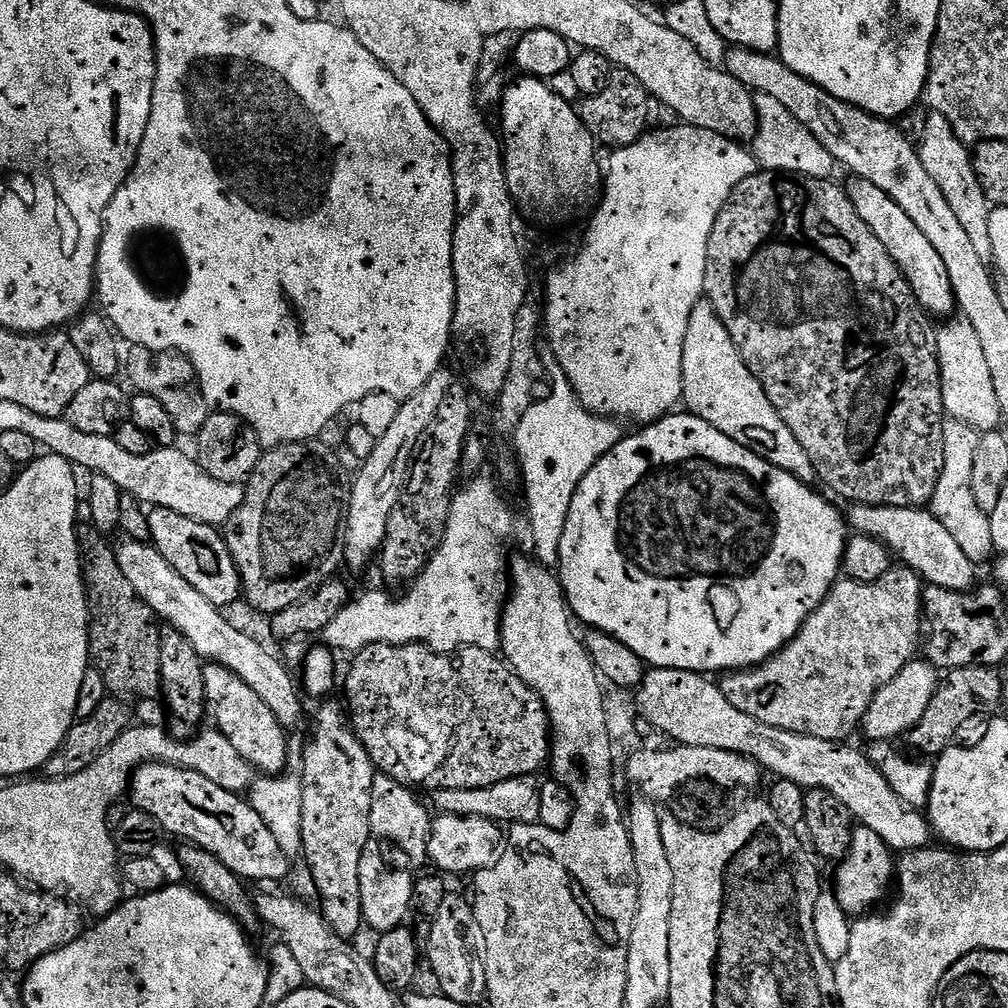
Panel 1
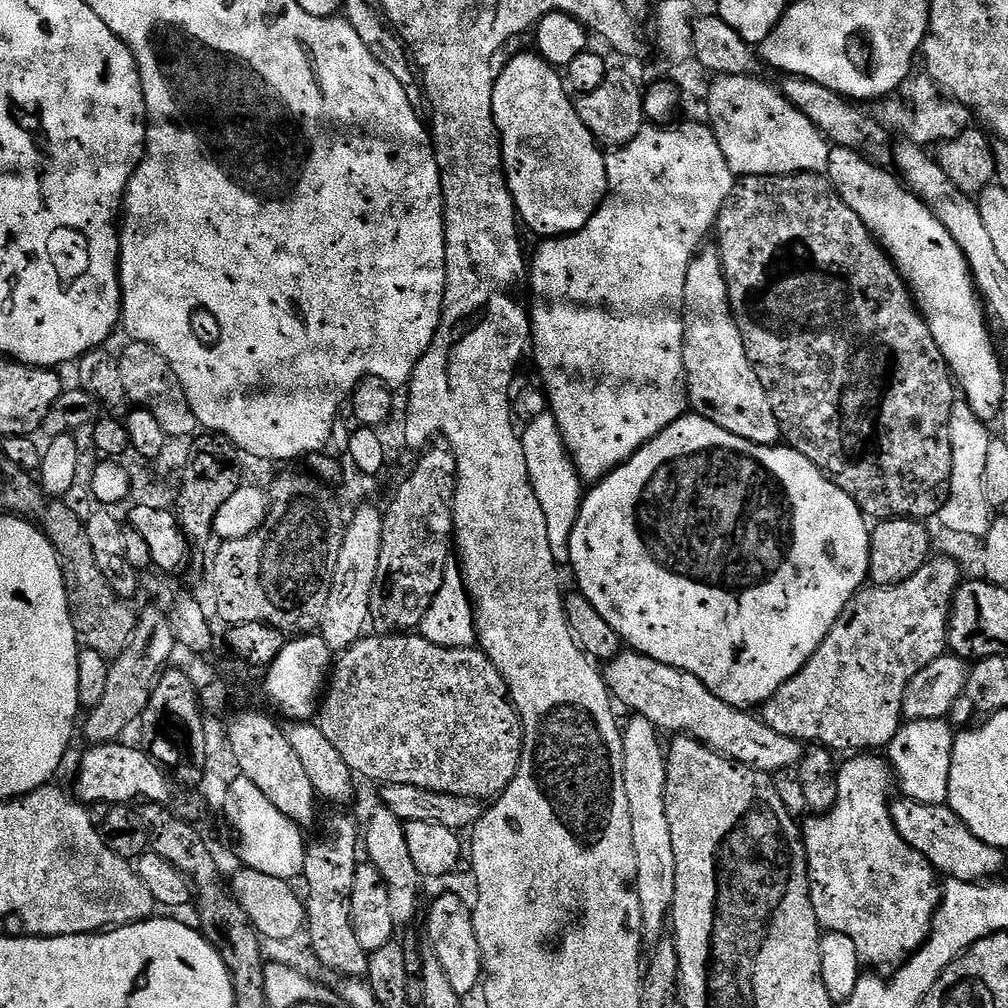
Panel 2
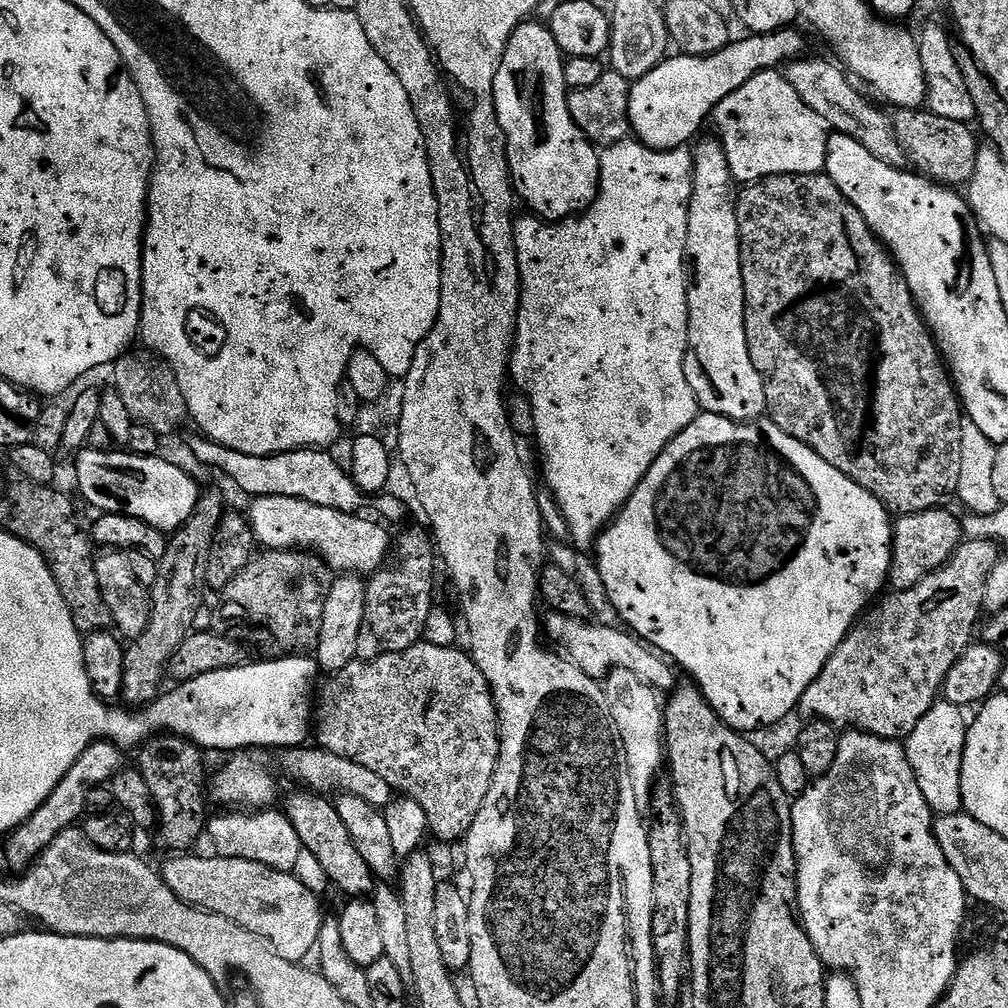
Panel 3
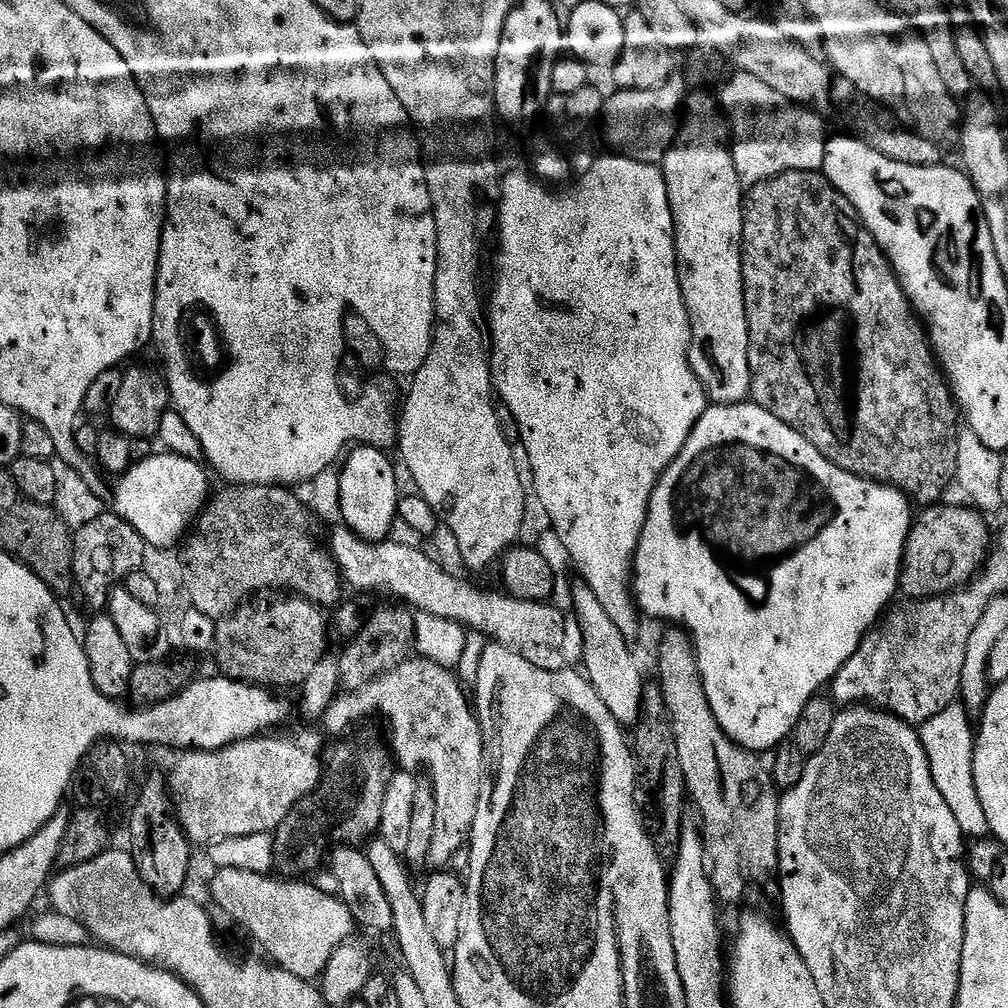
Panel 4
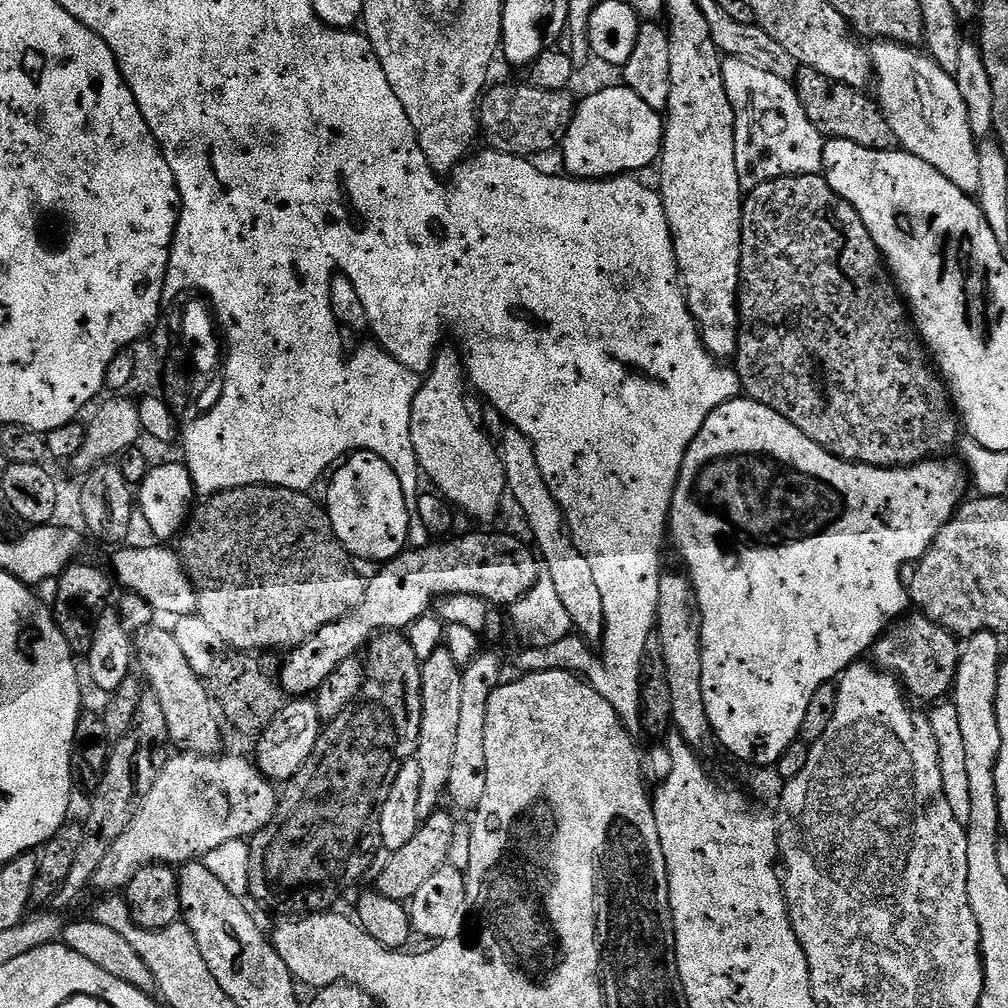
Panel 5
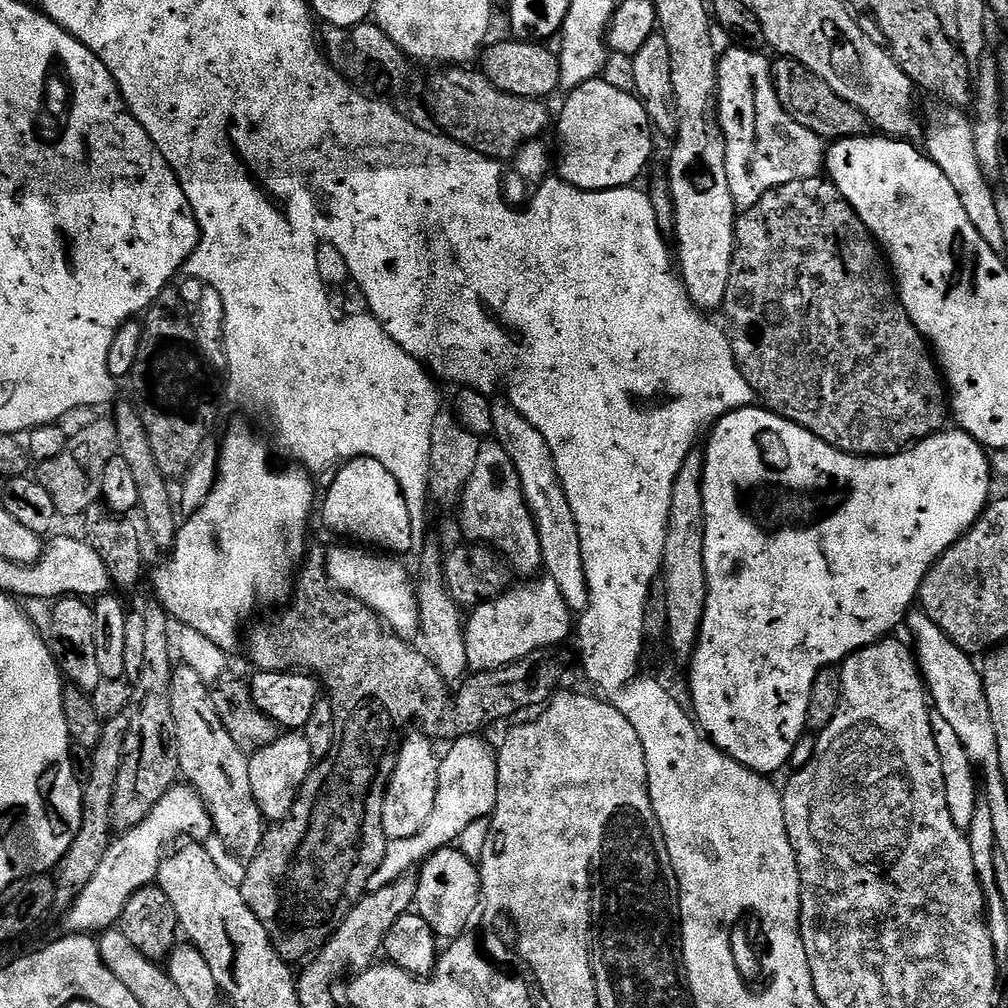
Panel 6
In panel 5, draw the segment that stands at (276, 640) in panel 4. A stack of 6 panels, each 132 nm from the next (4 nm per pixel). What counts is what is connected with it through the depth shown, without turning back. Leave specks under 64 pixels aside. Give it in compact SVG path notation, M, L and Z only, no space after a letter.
M233 651L225 655L214 677L214 700L223 719L240 732L259 734L271 726L274 718L284 709L286 694L280 685L281 661L272 654L253 654Z

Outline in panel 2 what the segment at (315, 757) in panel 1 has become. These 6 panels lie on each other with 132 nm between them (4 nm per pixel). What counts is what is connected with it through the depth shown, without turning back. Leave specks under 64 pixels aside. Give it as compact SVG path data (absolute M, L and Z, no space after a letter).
M332 816L328 820L328 833L321 840L316 840L307 845L306 866L302 884L308 887L306 892L306 937L308 944L312 947L314 955L320 959L324 968L337 972L340 978L364 978L368 975L369 953L362 950L358 943L358 937L354 934L354 922L350 914L350 894L354 894L354 874L358 857L358 828L356 832L356 820L352 816Z

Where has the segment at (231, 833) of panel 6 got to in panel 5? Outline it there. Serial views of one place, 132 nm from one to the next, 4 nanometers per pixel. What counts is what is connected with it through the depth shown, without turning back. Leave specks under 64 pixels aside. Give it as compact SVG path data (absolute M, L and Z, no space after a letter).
M156 627L137 633L134 658L139 671L148 681L150 690L155 693L165 711L172 744L178 746L177 749L194 752L196 755L215 755L223 748L221 721L211 691L204 686L203 677L196 675L194 668L190 666L175 633Z

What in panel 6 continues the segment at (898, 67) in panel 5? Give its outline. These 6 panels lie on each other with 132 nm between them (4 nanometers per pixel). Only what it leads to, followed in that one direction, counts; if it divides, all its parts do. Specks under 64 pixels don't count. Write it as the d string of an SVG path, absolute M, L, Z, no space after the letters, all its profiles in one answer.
M951 106L935 107L929 110L928 116L926 112L926 131L922 136L926 155L940 167L946 178L950 178L950 186L954 186L958 198L962 198L962 207L965 208L966 214L970 214L974 230L978 230L978 234L986 238L986 242L994 251L1003 253L1006 229L1002 226L1002 218L998 218L997 193L992 192L992 184L988 181L991 180L989 173L985 172L978 162L978 154L974 150L974 130L969 113Z

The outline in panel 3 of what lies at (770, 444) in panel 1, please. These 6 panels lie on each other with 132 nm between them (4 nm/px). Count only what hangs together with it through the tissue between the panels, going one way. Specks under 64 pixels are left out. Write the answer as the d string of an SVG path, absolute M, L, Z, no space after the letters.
M708 144L702 145L700 153L697 151L694 156L694 218L689 219L688 222L688 247L691 252L690 264L694 269L694 275L691 277L688 289L688 347L690 351L688 357L684 359L684 369L686 370L686 378L690 382L690 390L694 390L694 394L698 398L700 407L704 412L713 412L716 416L725 416L731 420L741 422L756 422L765 415L768 393L764 377L758 374L758 370L750 358L750 346L746 338L746 318L744 317L744 259L740 253L742 247L740 243L740 224L736 220L735 207L729 206L729 208L724 208L723 200L724 195L728 192L728 176L724 173L723 160L723 154L715 152Z

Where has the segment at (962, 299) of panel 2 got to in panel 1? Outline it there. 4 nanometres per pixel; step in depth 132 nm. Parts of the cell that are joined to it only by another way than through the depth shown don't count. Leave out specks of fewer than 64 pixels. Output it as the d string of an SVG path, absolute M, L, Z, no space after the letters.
M852 178L849 181L849 184L846 184L846 191L850 202L854 202L858 214L862 214L862 222L866 222L866 226L870 226L874 234L878 234L882 246L886 246L890 258L894 258L894 262L910 282L925 312L932 318L951 317L957 307L956 296L950 286L950 274L946 274L946 262L942 262L938 250L930 246L930 238L926 238L926 234L922 234L922 230L914 226L910 214L906 214L906 210L902 210L902 206L898 206L898 202L891 200L885 192L878 190L874 182L866 182L859 178Z

